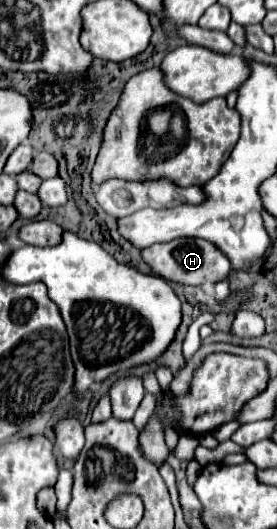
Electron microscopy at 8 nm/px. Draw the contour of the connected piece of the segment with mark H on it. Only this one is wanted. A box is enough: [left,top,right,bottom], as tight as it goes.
[141,238,231,286]

